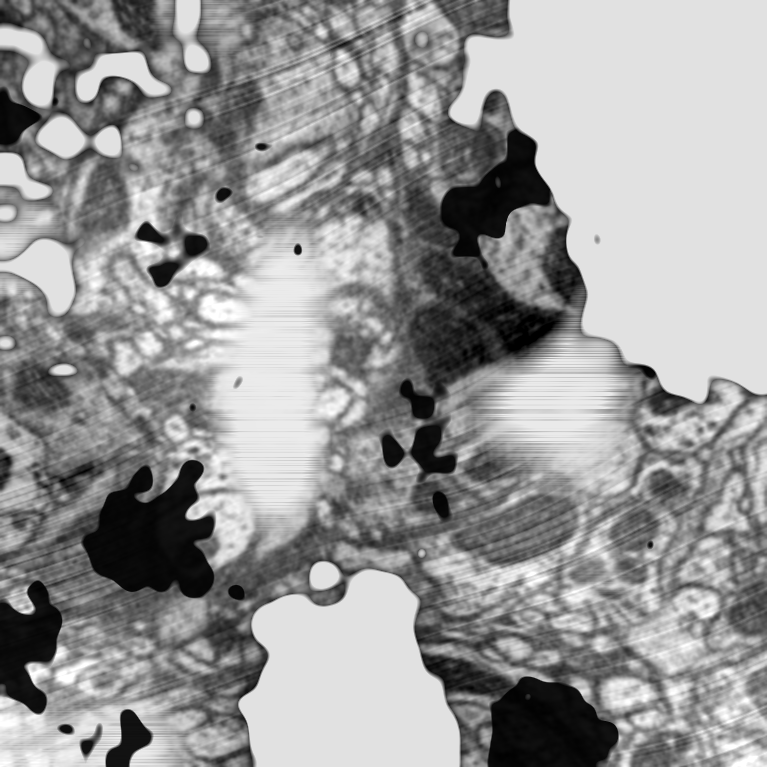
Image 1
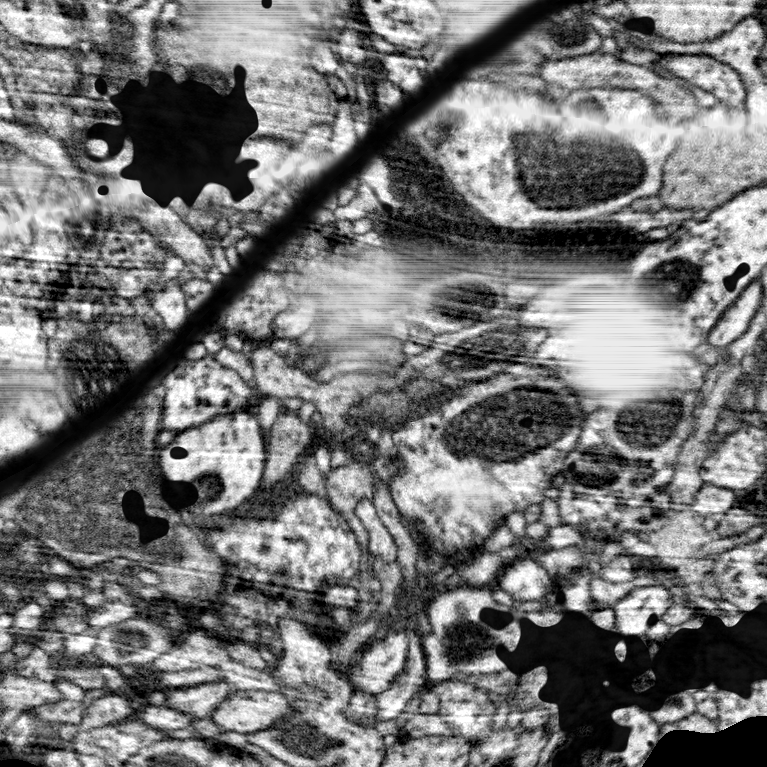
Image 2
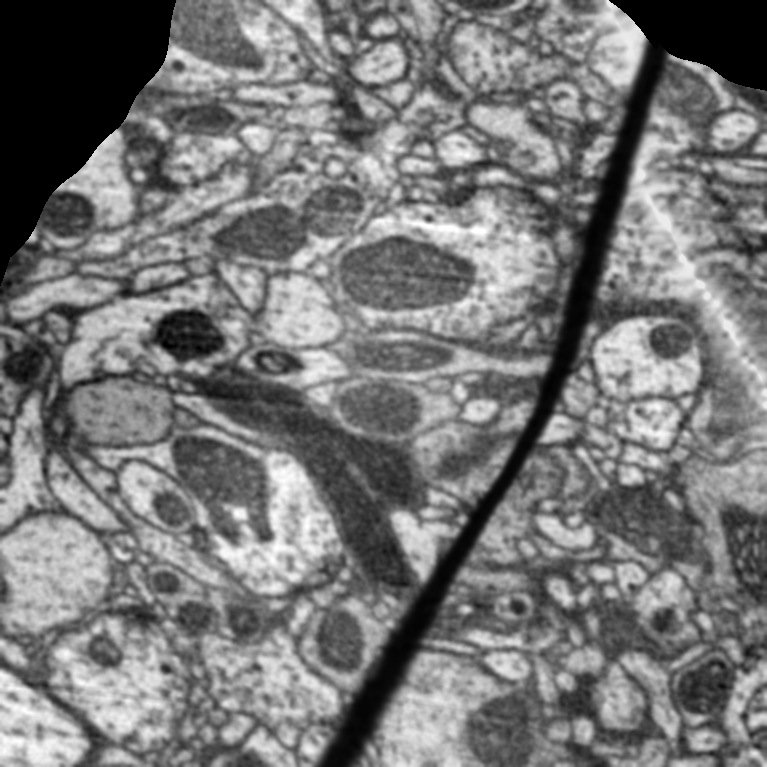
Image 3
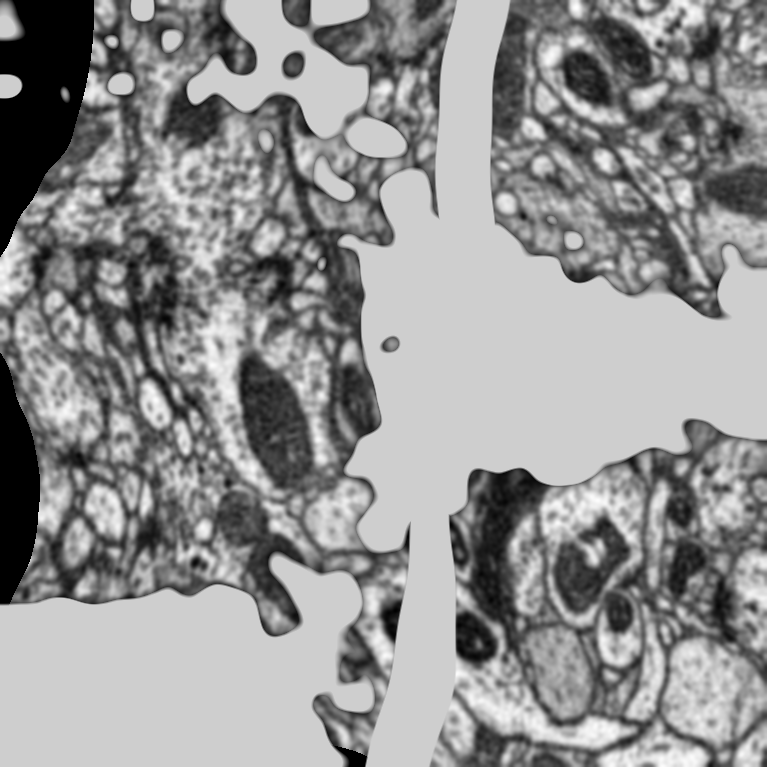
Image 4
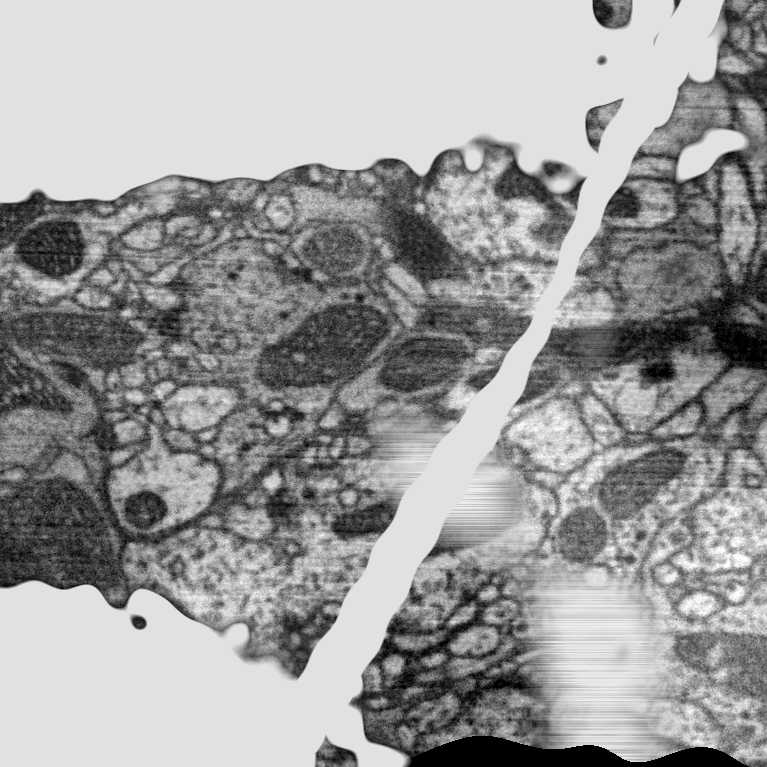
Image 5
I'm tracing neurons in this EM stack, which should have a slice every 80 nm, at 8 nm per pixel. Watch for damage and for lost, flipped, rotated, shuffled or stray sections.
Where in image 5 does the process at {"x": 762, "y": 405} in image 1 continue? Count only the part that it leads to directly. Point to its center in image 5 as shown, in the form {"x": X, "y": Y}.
{"x": 685, "y": 423}

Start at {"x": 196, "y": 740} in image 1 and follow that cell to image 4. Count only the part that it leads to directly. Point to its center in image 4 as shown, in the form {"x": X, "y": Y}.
{"x": 98, "y": 89}

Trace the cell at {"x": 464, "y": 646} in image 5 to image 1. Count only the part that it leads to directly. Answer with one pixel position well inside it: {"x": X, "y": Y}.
{"x": 516, "y": 648}

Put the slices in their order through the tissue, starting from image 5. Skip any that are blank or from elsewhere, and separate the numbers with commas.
5, 4, 3, 2, 1

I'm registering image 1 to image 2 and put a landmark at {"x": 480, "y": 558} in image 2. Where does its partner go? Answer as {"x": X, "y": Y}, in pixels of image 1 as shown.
{"x": 465, "y": 626}

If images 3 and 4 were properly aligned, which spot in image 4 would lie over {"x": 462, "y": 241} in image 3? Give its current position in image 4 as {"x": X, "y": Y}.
{"x": 230, "y": 389}

